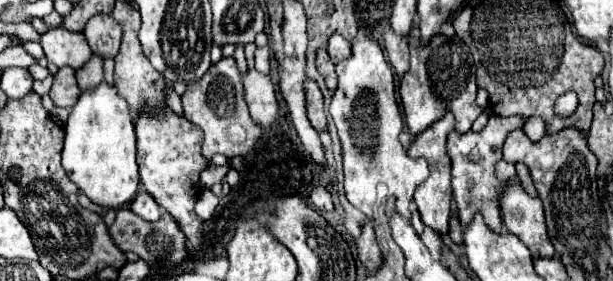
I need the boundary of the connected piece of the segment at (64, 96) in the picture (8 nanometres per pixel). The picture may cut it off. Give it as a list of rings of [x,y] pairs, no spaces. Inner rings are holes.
[[[68,66],[60,68],[58,74],[54,76],[54,84],[50,90],[50,98],[54,100],[54,104],[62,106],[62,108],[72,108],[78,102],[80,94],[82,94],[82,90],[76,84],[74,70]]]

